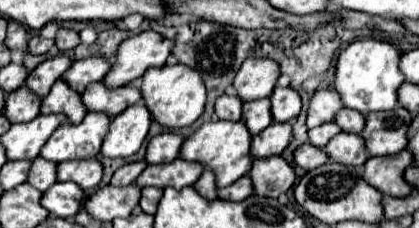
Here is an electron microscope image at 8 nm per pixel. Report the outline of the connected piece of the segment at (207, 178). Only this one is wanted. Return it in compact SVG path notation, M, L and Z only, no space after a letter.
M209 168L203 170L203 174L199 176L199 180L193 184L193 188L195 188L203 198L207 198L207 200L215 200L215 198L217 198L215 176L213 176L213 172L209 172Z

